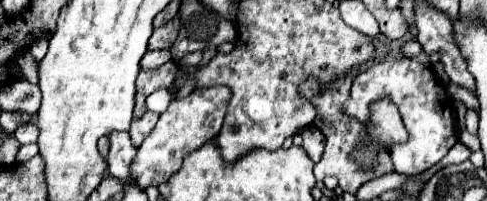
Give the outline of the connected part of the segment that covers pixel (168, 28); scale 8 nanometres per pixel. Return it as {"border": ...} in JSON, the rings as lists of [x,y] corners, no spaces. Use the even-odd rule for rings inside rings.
{"border":[[[174,17],[172,21],[168,21],[164,27],[154,29],[150,41],[148,41],[148,49],[164,49],[164,47],[172,47],[172,43],[176,41],[178,35],[178,27],[180,27],[180,19]]]}

